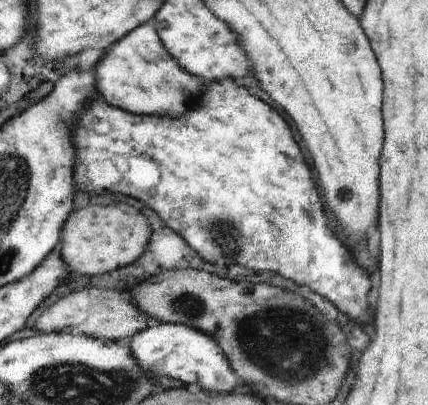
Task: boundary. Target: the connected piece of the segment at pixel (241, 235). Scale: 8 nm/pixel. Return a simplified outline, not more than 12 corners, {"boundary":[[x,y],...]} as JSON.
{"boundary":[[232,79],[90,105],[78,183],[372,323],[290,127]]}

